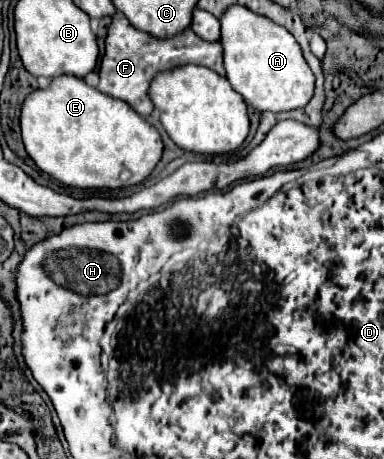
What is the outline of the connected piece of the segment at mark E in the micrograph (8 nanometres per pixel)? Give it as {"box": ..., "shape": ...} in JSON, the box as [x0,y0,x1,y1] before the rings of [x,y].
{"box":[21,74,163,188],"shape":[[[63,74],[53,80],[47,90],[35,90],[27,96],[21,110],[21,132],[27,154],[33,162],[51,178],[73,188],[127,188],[141,184],[159,164],[163,156],[163,142],[159,132],[131,110],[123,100],[115,100],[107,94],[85,84],[85,80]]]}

